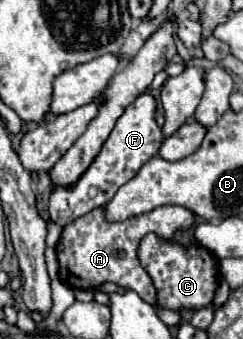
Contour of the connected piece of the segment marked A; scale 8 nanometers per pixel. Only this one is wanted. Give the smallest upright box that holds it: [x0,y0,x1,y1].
[57,205,195,305]

